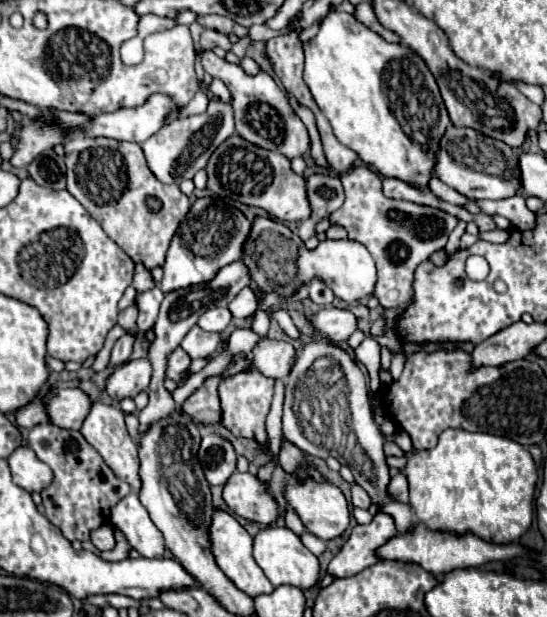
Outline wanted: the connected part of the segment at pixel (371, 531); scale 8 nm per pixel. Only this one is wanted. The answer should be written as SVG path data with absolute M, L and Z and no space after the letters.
M376 513L370 525L356 525L352 529L350 539L338 551L338 555L330 561L328 573L336 577L352 577L366 567L378 563L378 547L388 543L394 535L398 535L394 521L386 513Z

